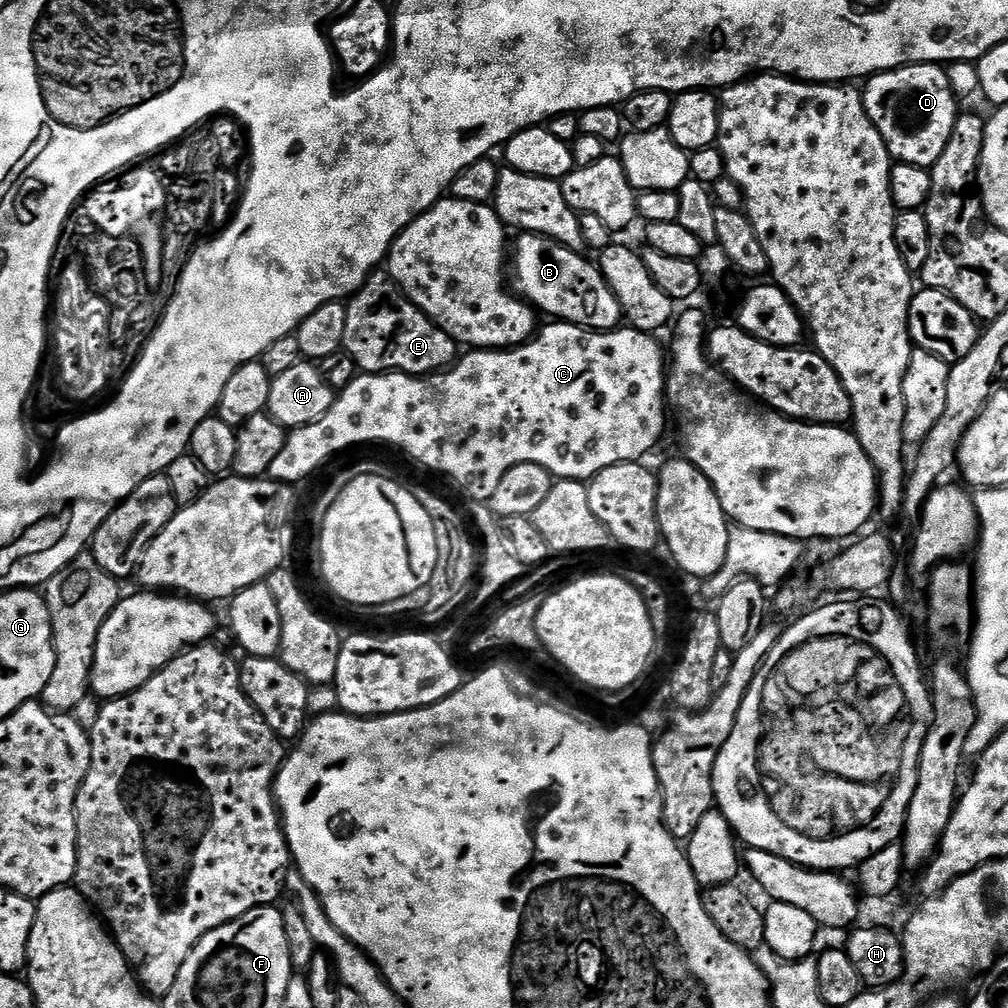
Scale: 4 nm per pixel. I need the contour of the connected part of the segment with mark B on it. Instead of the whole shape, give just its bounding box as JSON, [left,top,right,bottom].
[510,232,622,332]

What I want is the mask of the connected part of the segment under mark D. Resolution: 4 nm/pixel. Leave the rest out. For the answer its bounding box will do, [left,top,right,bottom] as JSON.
[862,64,958,169]

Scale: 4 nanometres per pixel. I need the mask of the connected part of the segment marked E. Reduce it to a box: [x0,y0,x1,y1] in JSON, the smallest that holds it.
[343,271,458,376]

